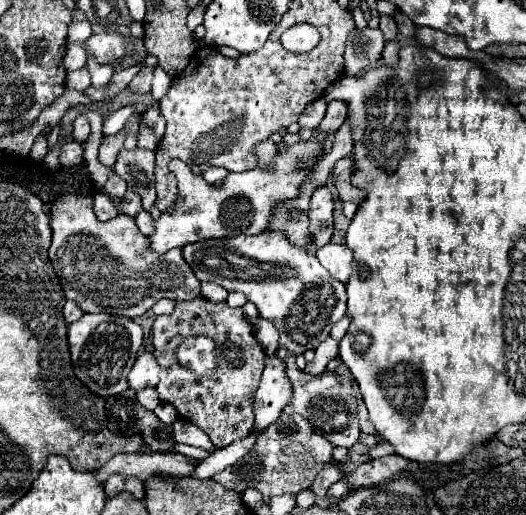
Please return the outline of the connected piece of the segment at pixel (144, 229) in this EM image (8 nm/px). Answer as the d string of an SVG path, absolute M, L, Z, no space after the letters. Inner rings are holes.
M140 210L140 212L134 216L134 222L136 222L136 226L140 228L140 232L146 234L146 236L150 236L150 232L154 230L154 226L152 226L152 216L150 216L150 212L146 212L146 210Z

